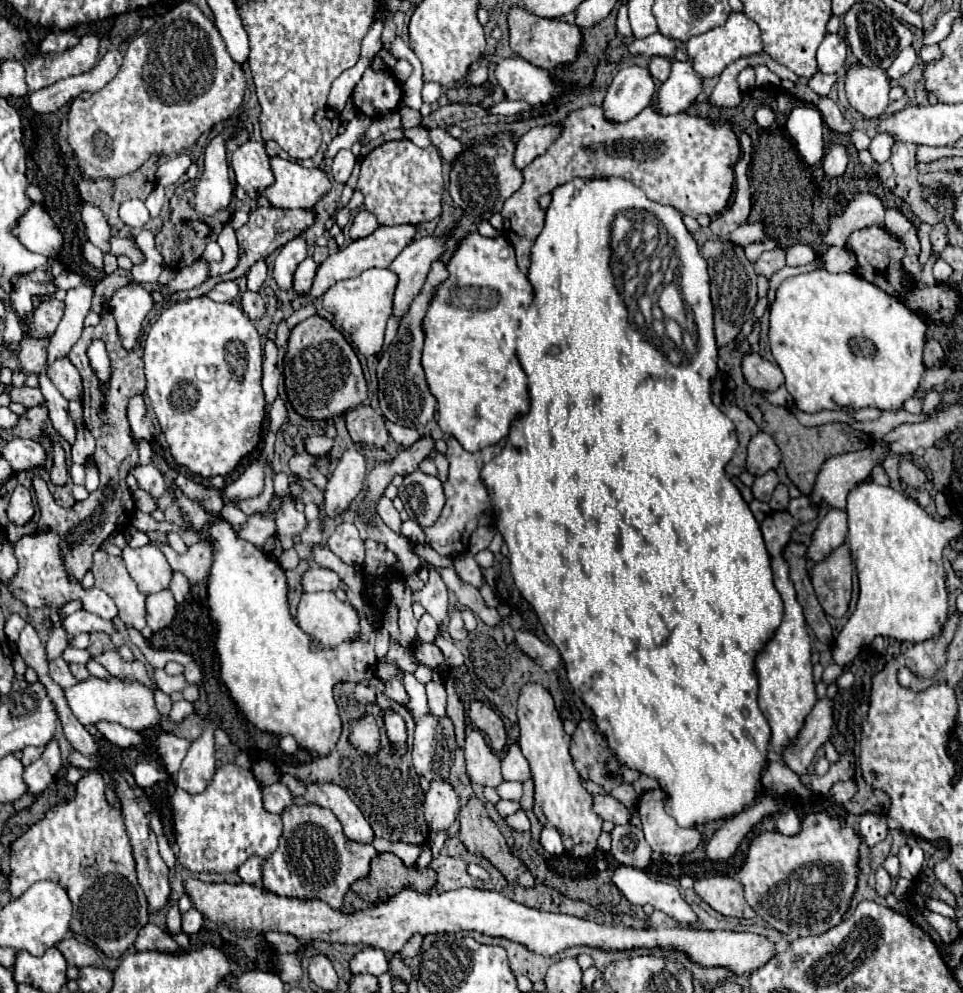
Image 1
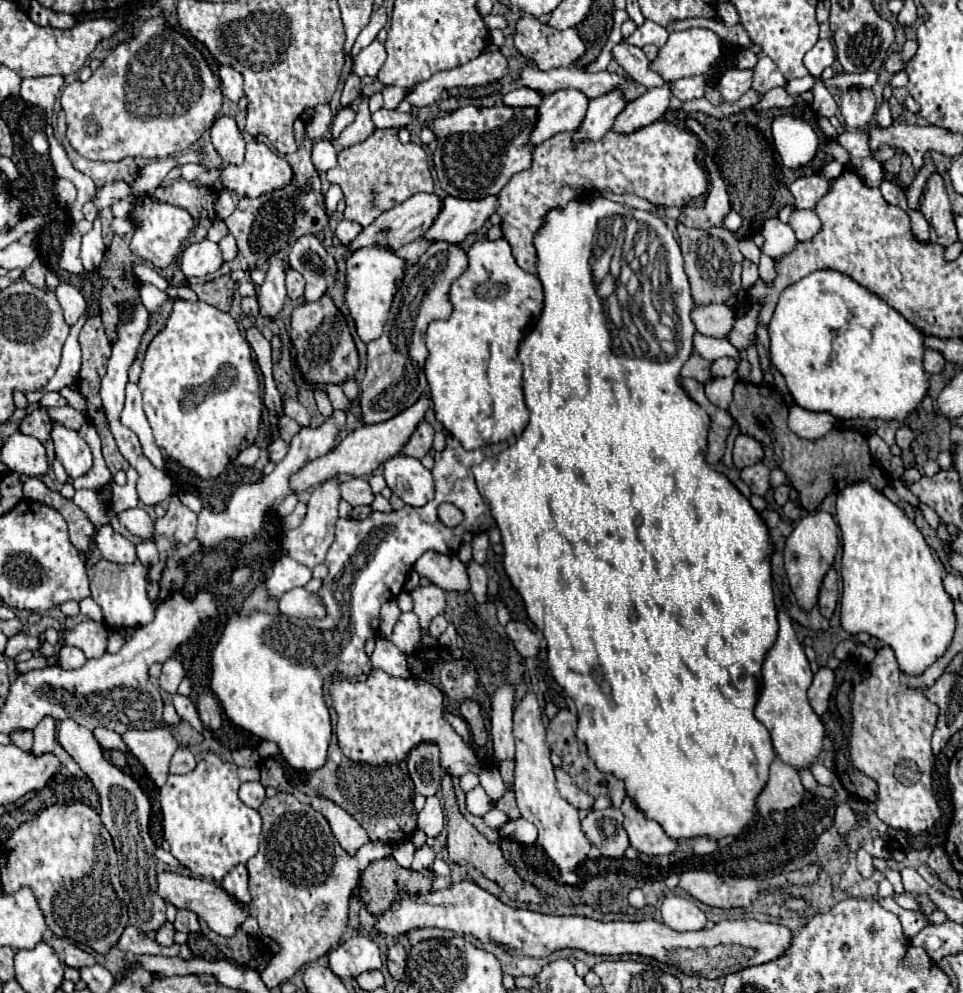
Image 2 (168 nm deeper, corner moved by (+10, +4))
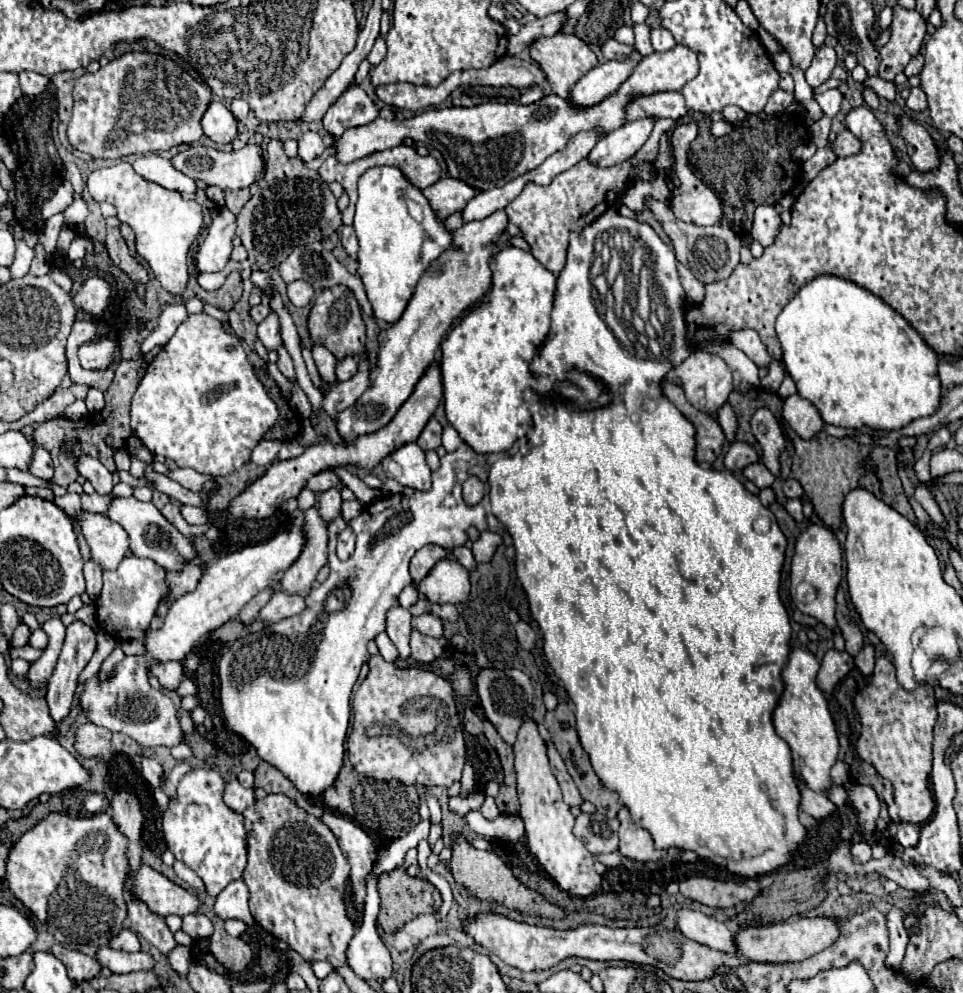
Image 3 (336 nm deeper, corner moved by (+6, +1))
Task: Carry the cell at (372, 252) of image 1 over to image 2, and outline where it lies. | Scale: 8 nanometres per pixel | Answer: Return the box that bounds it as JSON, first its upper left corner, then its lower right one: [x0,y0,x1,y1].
[350,193,442,251]

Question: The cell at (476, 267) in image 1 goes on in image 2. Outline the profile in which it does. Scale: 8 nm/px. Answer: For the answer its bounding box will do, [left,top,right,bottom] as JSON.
[426,239,544,451]

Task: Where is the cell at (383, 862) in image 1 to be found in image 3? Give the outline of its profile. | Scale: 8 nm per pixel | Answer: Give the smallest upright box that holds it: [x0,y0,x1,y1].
[378,868,440,934]

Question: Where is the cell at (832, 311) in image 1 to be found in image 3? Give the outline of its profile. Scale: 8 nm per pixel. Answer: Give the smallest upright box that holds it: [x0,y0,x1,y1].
[776,274,942,432]

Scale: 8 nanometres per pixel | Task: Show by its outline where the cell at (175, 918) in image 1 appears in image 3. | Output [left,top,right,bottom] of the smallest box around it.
[168,946,190,976]

